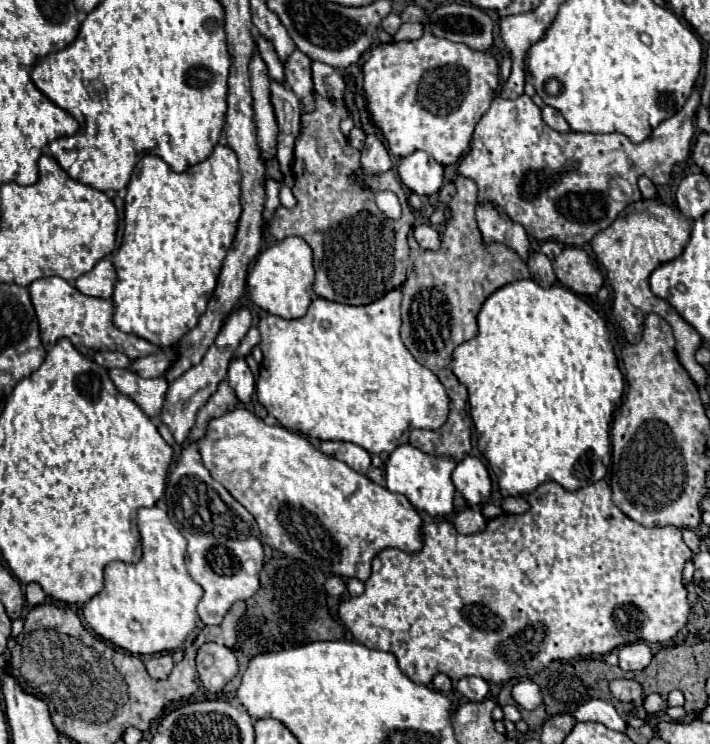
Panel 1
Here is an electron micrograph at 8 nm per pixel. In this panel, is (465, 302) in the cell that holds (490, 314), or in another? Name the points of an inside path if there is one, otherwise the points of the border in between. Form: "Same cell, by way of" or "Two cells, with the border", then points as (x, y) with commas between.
Two cells, with the border (467, 390), (465, 385), (457, 380), (450, 367), (455, 348), (478, 334), (477, 314), (480, 312), (485, 300), (495, 290), (515, 280), (530, 279)

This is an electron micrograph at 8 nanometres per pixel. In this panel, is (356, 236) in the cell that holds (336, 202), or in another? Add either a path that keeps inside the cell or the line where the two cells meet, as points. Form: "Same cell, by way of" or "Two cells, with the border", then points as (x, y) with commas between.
Same cell, by way of (347, 219)

